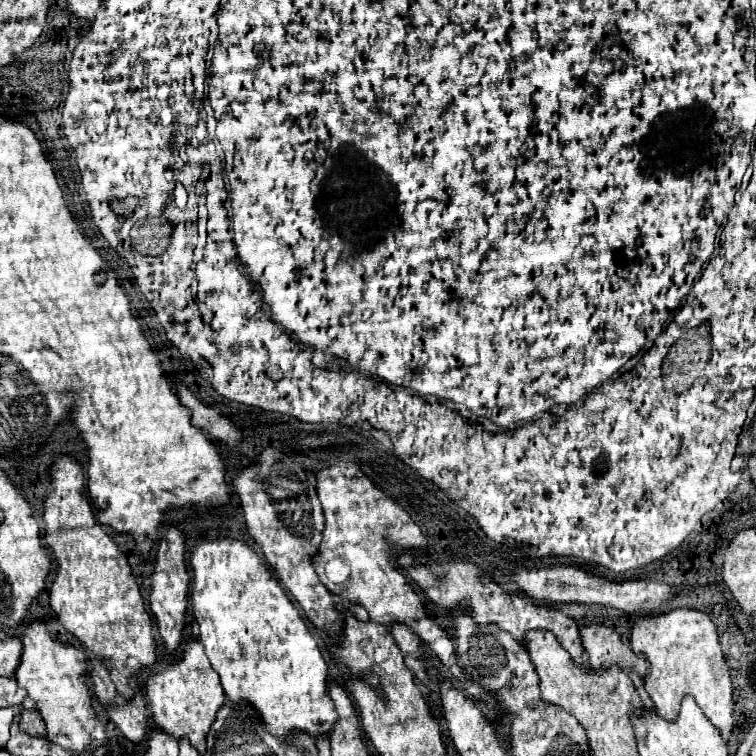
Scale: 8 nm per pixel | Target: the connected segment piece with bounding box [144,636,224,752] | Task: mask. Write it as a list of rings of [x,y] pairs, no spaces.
[[[188,636],[182,642],[178,660],[172,660],[170,666],[162,666],[158,672],[150,674],[146,678],[144,690],[146,690],[146,698],[154,722],[176,740],[186,736],[198,752],[204,752],[206,734],[216,718],[218,708],[224,704],[224,690],[220,688],[218,674],[210,666],[210,660],[206,658],[200,640]]]

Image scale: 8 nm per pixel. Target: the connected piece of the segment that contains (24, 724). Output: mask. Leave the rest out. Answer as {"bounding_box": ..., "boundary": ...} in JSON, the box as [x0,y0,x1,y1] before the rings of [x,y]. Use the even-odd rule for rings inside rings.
{"bounding_box":[18,710,46,738],"boundary":[[[22,710],[18,726],[20,726],[20,730],[22,730],[24,734],[38,736],[38,738],[46,738],[46,732],[44,732],[44,720],[40,718],[40,714],[38,714],[36,710]]]}

